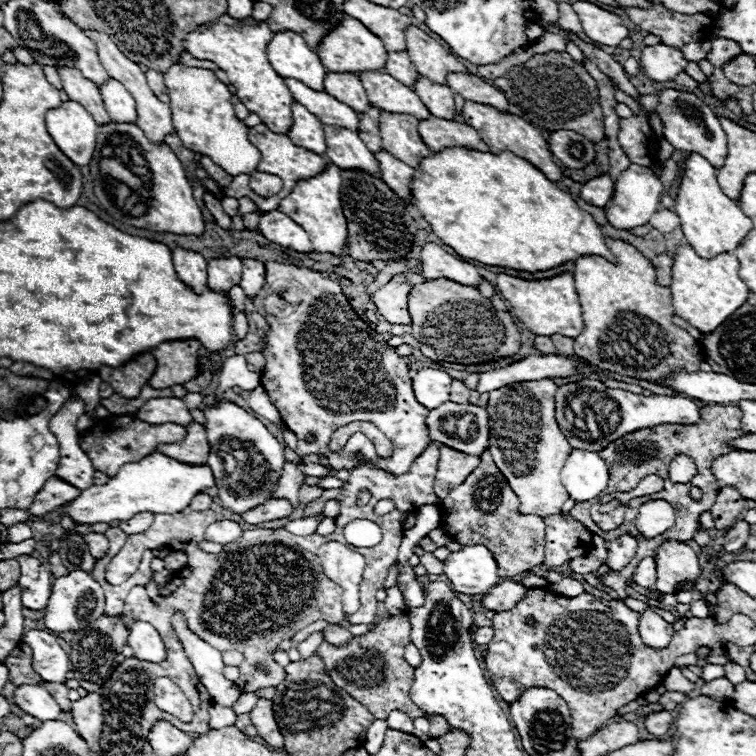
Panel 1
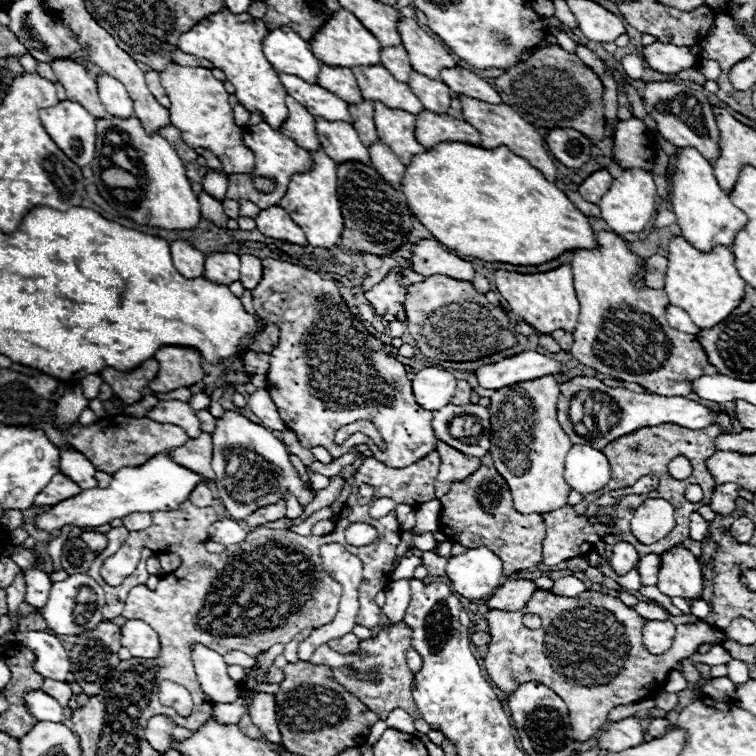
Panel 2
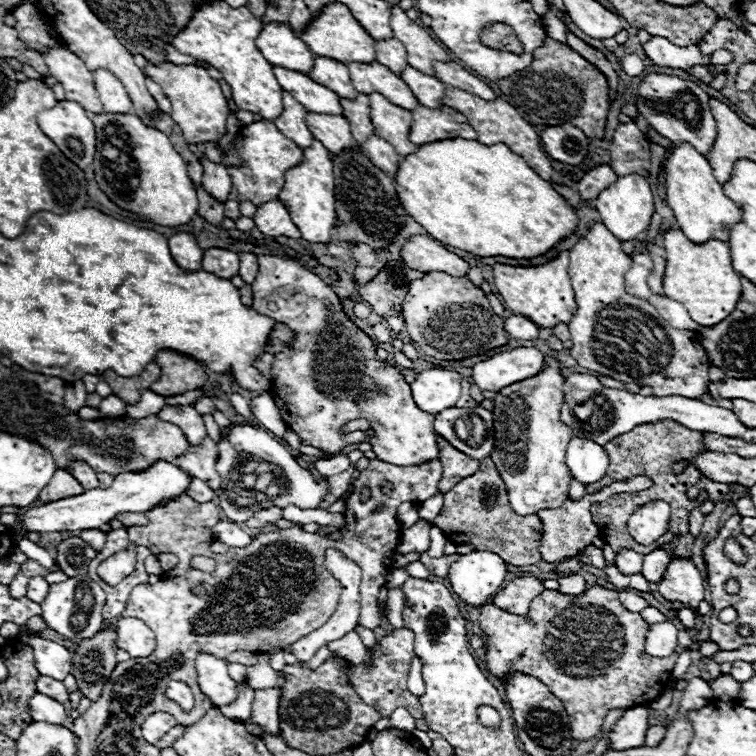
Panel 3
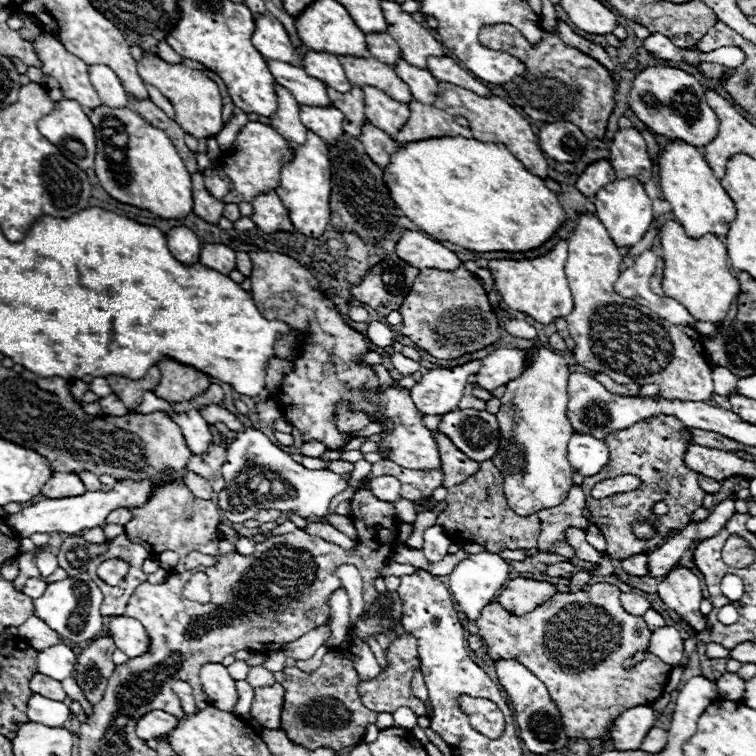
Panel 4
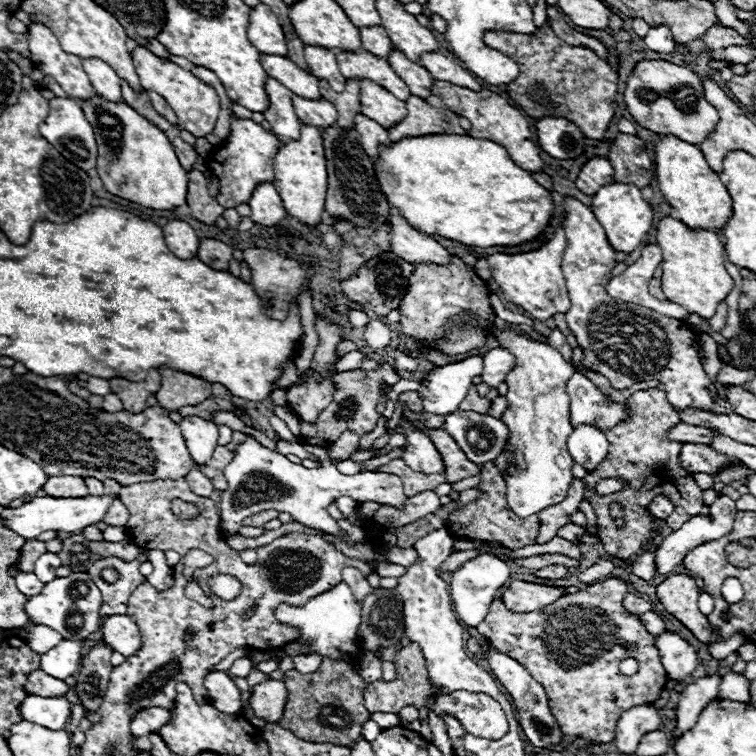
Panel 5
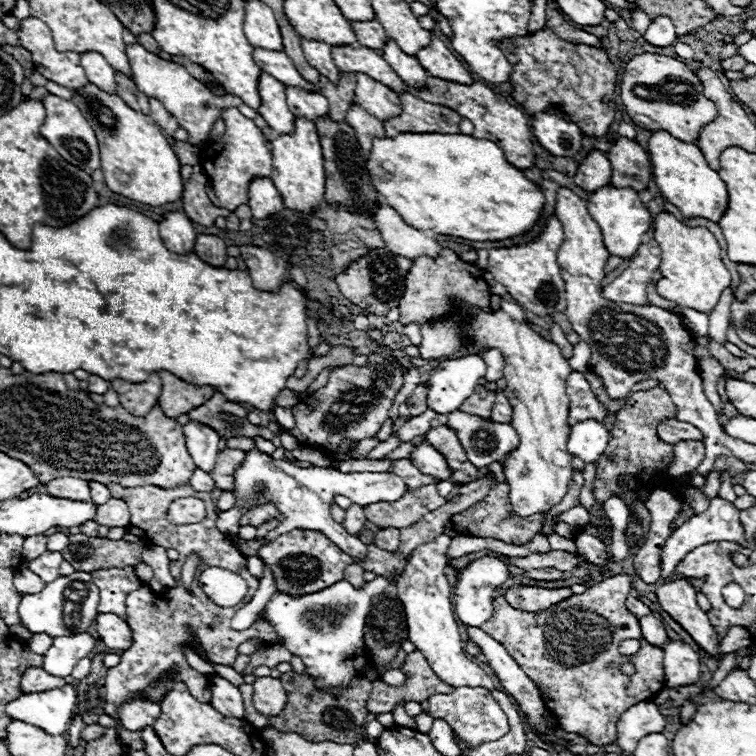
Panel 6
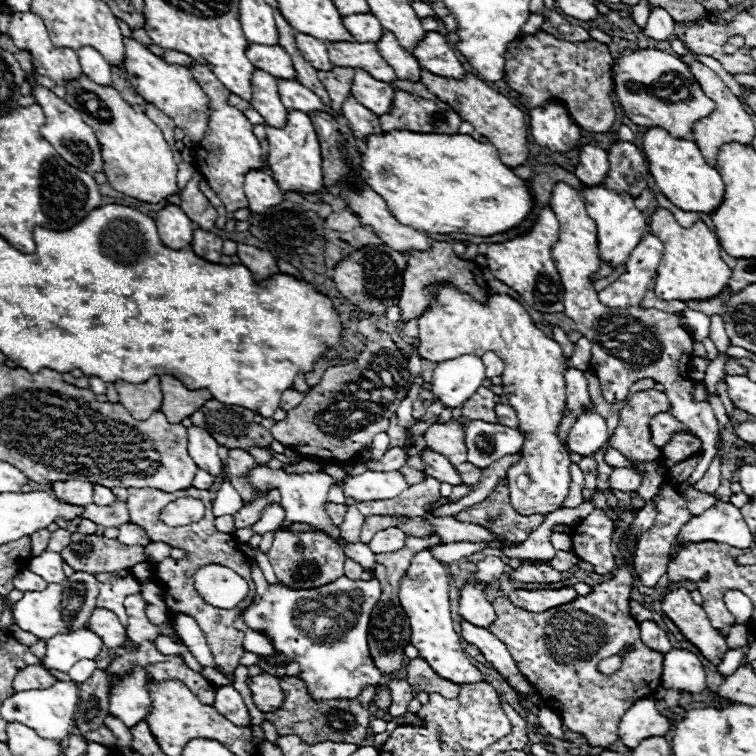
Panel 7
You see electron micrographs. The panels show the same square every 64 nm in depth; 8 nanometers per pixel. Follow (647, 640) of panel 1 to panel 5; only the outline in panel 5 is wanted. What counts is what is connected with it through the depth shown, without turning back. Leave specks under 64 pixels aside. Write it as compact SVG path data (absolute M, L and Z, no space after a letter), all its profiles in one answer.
M664 632L656 638L656 648L660 650L662 664L668 672L668 680L680 682L694 674L698 666L696 650L674 632Z

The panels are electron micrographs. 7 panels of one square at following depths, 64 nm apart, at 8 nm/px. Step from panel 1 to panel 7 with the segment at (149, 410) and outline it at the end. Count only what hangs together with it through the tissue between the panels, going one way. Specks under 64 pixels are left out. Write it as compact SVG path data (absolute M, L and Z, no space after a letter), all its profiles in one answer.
M196 426L190 428L188 430L188 452L198 468L212 472L212 476L218 480L218 476L222 474L222 462L218 458L218 444L208 432Z

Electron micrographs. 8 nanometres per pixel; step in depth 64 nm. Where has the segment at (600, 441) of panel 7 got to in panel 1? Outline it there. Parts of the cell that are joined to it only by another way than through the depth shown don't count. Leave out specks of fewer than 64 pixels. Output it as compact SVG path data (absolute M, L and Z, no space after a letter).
M572 450L562 468L562 484L576 502L598 496L608 486L608 480L608 466L600 460L598 452Z

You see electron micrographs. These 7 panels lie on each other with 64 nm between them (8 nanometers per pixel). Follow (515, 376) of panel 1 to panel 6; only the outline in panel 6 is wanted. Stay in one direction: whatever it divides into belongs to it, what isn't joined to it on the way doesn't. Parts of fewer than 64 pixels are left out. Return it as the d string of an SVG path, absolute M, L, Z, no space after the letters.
M488 350L482 354L482 360L486 364L486 374L484 378L488 382L496 382L498 378L502 378L502 370L504 370L504 356L498 350Z

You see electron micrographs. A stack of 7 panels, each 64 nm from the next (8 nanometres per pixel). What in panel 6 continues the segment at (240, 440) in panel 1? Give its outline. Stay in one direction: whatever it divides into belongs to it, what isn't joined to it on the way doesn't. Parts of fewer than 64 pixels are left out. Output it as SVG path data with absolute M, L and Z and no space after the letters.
M260 450L246 452L246 462L236 470L236 496L238 496L238 506L234 510L218 514L216 528L222 534L236 536L238 534L238 518L242 512L246 512L252 504L264 504L264 502L274 502L276 508L284 514L284 520L278 527L268 532L264 537L263 545L272 542L281 534L290 532L294 528L308 528L326 534L340 550L348 552L356 562L366 558L368 546L362 544L358 538L348 536L348 532L342 528L342 524L334 522L330 516L330 506L334 494L342 494L350 498L356 504L374 504L374 502L394 502L406 492L406 484L400 476L394 472L352 472L352 474L342 474L334 468L298 468L282 460L272 460L270 454L264 454Z

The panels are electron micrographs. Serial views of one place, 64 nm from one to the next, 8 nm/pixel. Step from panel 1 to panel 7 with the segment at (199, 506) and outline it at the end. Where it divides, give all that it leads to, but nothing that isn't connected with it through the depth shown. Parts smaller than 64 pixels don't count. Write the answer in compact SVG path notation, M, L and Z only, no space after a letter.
M198 470L198 472L196 472L196 476L194 476L194 484L192 484L192 486L200 488L200 490L210 490L210 486L212 486L214 482L216 482L216 480L214 480L208 472Z

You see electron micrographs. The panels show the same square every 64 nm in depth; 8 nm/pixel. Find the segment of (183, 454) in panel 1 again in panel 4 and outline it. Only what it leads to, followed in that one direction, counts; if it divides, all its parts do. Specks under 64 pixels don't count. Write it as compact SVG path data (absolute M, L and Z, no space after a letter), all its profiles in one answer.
M212 444L212 446L210 446L210 452L208 452L206 456L202 456L202 458L192 456L192 458L190 458L188 470L204 476L204 478L212 484L214 492L220 492L220 490L226 488L226 482L224 482L222 472L220 472L224 460L226 460L226 448Z

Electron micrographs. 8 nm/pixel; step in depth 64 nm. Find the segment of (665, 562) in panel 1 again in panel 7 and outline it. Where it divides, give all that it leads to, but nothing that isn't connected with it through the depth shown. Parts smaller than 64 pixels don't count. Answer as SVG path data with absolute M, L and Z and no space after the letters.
M684 588L668 590L662 598L662 610L684 634L684 638L704 654L708 662L712 662L714 666L720 664L724 652L730 650L726 638L720 630L716 630L710 624L704 608L692 600L688 590Z

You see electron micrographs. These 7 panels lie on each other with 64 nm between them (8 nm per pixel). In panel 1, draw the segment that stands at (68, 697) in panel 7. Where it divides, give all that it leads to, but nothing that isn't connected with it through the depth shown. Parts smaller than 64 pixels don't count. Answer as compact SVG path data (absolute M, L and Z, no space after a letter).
M20 686L16 690L16 704L38 720L60 720L62 708L44 690L44 686Z

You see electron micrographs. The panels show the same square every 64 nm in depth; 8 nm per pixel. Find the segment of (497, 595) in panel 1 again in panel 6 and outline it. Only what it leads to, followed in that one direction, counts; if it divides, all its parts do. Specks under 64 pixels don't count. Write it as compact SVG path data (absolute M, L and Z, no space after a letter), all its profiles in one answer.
M512 586L506 592L506 600L512 608L524 610L524 612L540 612L546 610L562 600L572 596L570 588L536 588L536 586Z

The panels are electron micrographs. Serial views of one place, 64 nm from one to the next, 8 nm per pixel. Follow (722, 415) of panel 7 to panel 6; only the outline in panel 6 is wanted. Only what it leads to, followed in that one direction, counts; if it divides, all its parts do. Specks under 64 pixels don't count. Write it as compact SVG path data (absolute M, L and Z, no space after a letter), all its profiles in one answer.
M706 338L696 342L696 358L700 362L700 371L702 378L704 378L704 394L708 396L708 400L716 408L718 416L722 416L724 402L720 400L720 396L716 392L716 380L723 375L724 369L717 359L710 356L710 352L706 348Z

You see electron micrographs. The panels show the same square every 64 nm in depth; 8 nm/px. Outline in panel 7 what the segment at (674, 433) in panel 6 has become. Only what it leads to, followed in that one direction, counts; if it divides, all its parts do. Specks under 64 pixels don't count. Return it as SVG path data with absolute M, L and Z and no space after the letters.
M664 412L664 414L656 414L652 420L650 420L650 436L652 436L652 440L654 440L654 444L660 448L660 446L664 446L670 438L672 438L672 434L676 432L676 430L688 430L682 422L678 422L674 416L670 416L668 412Z

